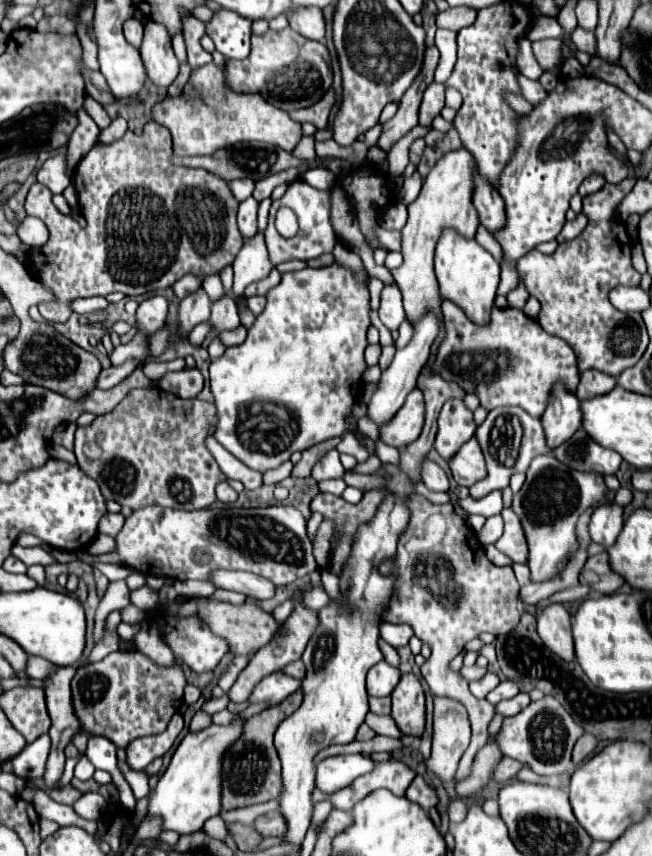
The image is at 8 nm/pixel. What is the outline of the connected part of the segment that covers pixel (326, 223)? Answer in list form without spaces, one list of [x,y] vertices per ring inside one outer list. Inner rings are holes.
[[[296,179],[294,183],[288,185],[286,193],[282,195],[282,199],[274,201],[272,207],[270,207],[270,217],[268,217],[268,229],[266,229],[266,247],[268,247],[268,253],[270,253],[270,261],[274,265],[282,263],[282,261],[292,261],[292,259],[302,259],[302,261],[308,261],[308,259],[314,259],[314,257],[320,257],[324,253],[332,253],[334,245],[338,243],[338,237],[332,229],[332,223],[330,223],[330,211],[332,211],[332,191],[320,191],[320,189],[314,189],[310,187],[308,183],[304,183],[302,179]],[[280,207],[290,207],[296,217],[298,217],[298,233],[290,239],[284,239],[278,235],[276,231],[276,225],[274,225],[274,219],[276,219],[276,213]]]

